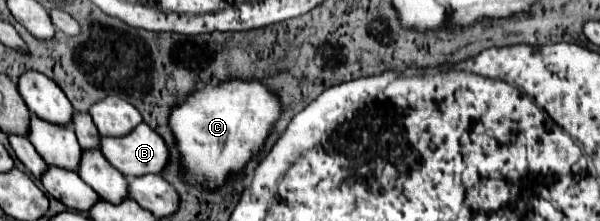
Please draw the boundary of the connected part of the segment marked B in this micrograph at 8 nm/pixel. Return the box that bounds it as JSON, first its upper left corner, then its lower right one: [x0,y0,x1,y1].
[100,124,170,178]

